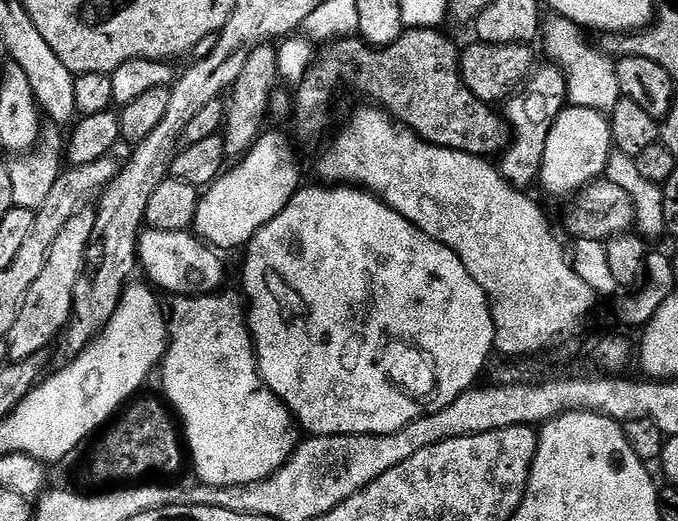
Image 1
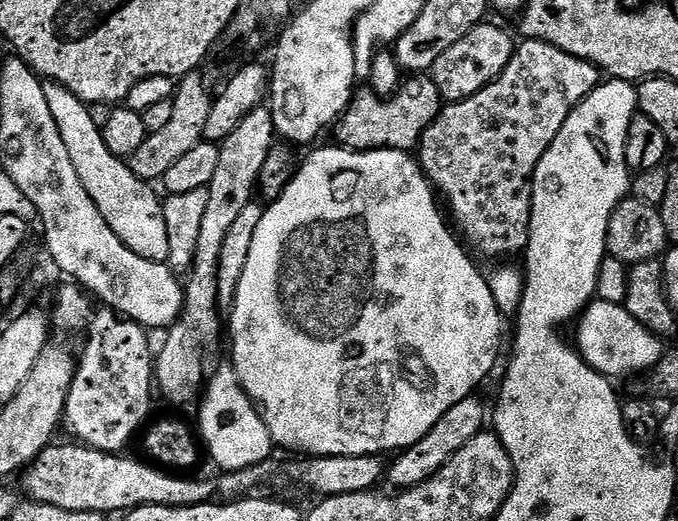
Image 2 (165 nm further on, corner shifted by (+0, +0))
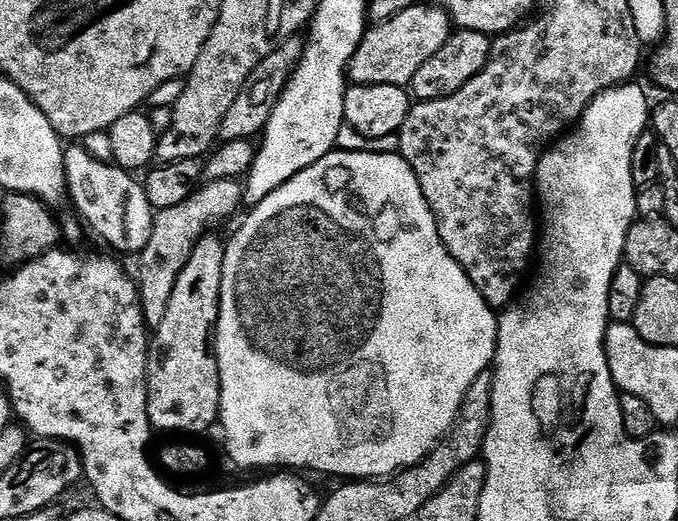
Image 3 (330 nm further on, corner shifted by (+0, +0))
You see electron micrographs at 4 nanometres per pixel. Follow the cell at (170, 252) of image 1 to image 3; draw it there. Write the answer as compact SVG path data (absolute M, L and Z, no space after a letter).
M72 146L64 153L64 169L68 179L68 196L76 203L79 219L88 224L109 244L118 251L138 254L150 242L154 210L144 193L143 183L133 173L117 168L115 163L95 160L83 146Z

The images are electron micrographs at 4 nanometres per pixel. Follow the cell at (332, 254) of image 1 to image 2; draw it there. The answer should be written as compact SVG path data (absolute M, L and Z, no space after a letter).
M331 147L320 148L302 160L284 187L284 193L265 207L262 222L258 222L258 230L254 230L250 255L246 257L246 266L236 287L234 307L244 313L232 320L231 363L246 394L260 409L273 445L280 447L281 444L296 452L292 454L305 457L396 454L418 443L450 406L473 395L476 387L491 374L500 352L502 313L488 285L488 276L476 269L469 249L450 227L428 177L409 153L389 148L354 152L350 148Z

